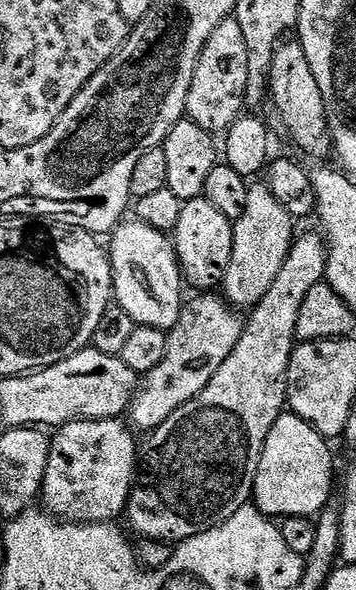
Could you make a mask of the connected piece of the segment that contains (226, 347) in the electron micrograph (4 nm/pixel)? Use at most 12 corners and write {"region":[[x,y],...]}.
{"region":[[218,293],[188,301],[129,407],[150,432],[193,400],[241,340]]}

